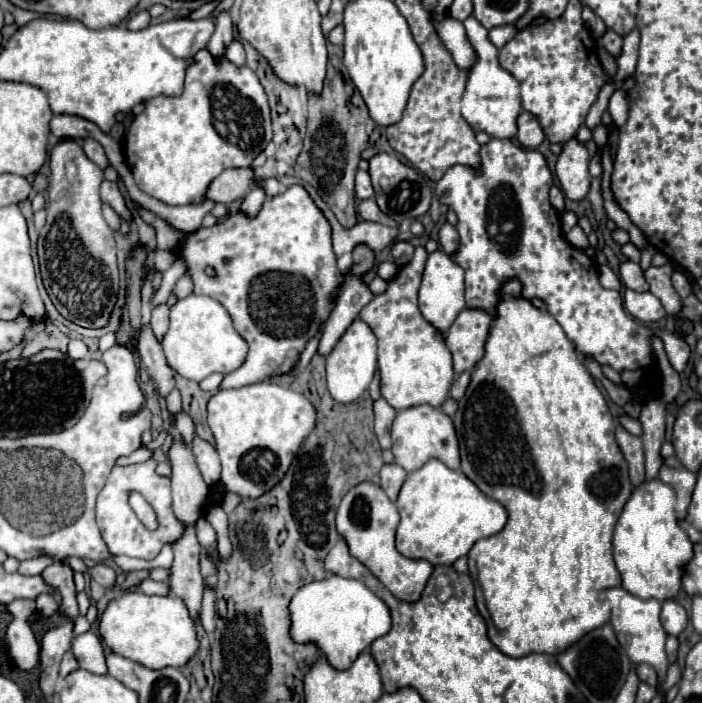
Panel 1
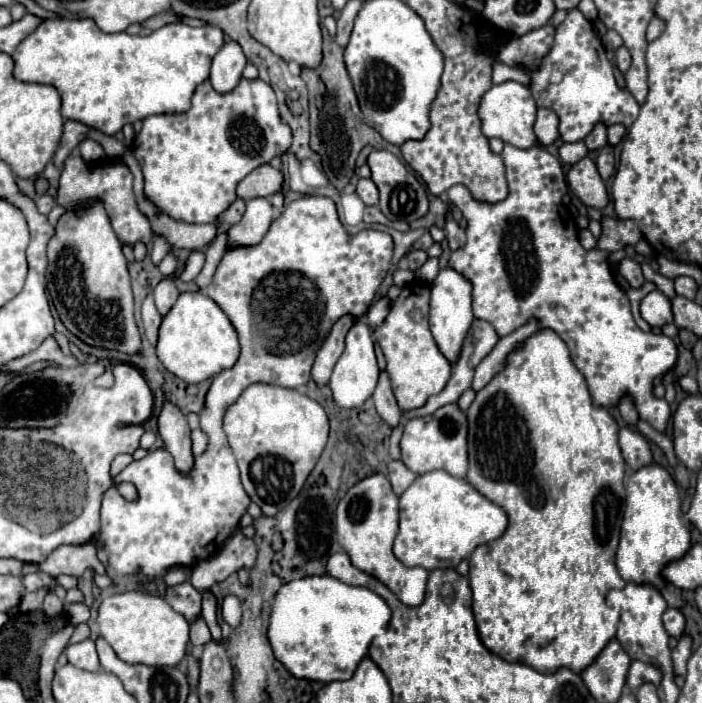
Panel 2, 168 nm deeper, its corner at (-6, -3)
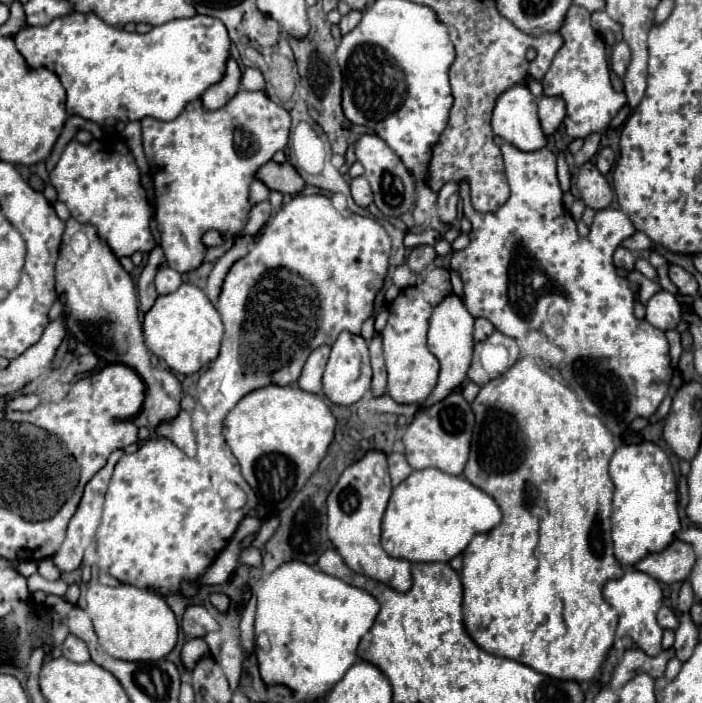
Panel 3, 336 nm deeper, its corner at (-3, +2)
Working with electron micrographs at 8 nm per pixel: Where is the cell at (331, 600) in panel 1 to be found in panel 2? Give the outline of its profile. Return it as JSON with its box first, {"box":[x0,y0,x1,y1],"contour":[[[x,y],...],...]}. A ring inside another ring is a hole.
{"box":[268,576,392,682],"contour":[[[306,576],[284,584],[274,598],[268,638],[274,656],[296,676],[320,682],[348,680],[356,672],[360,660],[368,654],[368,646],[376,634],[388,628],[392,612],[388,604],[372,590],[364,586],[350,586],[332,576]]]}

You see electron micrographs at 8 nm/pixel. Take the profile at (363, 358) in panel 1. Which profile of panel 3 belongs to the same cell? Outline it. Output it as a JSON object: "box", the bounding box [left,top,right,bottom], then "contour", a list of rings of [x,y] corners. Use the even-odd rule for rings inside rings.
{"box":[323,331,371,405],"contour":[[[343,331],[331,347],[329,363],[323,373],[323,391],[335,405],[353,405],[371,389],[371,365],[367,341],[361,335]]]}

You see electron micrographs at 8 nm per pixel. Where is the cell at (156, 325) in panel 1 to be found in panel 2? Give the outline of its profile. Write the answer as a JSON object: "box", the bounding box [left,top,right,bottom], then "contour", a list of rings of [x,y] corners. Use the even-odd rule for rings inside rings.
{"box":[154,278,180,316],"contour":[[[166,278],[166,280],[162,280],[156,288],[154,288],[154,300],[156,300],[156,308],[158,308],[158,312],[164,316],[164,314],[168,314],[168,310],[176,304],[176,298],[178,298],[180,294],[178,294],[178,290],[176,290],[176,286],[174,286],[174,280],[170,280],[170,278]]]}

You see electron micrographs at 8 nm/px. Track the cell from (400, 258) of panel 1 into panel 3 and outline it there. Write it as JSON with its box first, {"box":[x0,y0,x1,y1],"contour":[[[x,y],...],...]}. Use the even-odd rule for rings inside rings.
{"box":[407,245,437,273],"contour":[[[419,245],[419,247],[413,247],[413,249],[409,251],[409,255],[407,255],[407,265],[411,267],[411,271],[421,273],[421,271],[425,271],[425,269],[433,263],[435,257],[437,257],[437,253],[435,253],[433,247],[429,247],[429,245]]]}

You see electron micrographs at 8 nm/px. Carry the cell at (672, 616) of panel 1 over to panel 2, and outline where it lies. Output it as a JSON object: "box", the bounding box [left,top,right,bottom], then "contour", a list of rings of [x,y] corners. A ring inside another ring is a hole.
{"box":[662,608,686,638],"contour":[[[668,608],[668,610],[664,612],[662,620],[664,620],[664,628],[666,628],[666,632],[668,632],[670,636],[680,638],[680,636],[684,634],[686,618],[684,618],[684,614],[682,614],[678,608]]]}

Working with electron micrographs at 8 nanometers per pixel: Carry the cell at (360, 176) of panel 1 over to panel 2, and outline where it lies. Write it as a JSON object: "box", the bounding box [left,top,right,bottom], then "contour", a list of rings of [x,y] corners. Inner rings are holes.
{"box":[356,178,378,206],"contour":[[[360,178],[358,182],[358,188],[356,188],[356,194],[362,198],[364,204],[372,206],[372,204],[378,204],[378,188],[376,184],[370,180],[370,178]]]}

